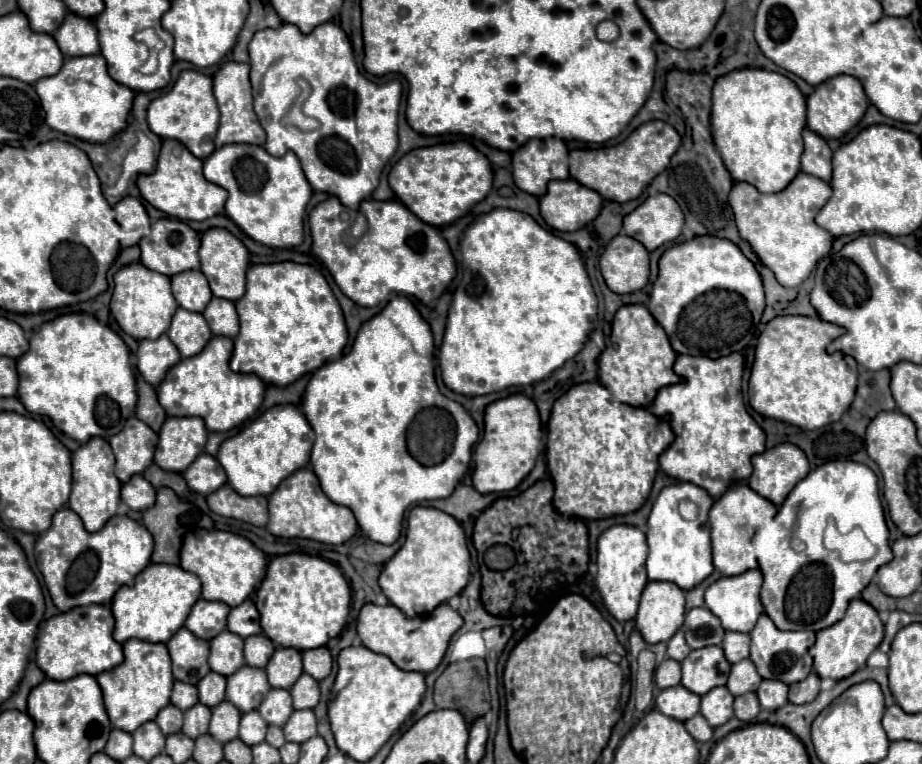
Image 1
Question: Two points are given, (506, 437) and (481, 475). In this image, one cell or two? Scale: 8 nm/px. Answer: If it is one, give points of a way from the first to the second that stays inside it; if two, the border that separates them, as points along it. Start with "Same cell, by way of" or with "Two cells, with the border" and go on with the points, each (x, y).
Same cell, by way of (509, 453)

